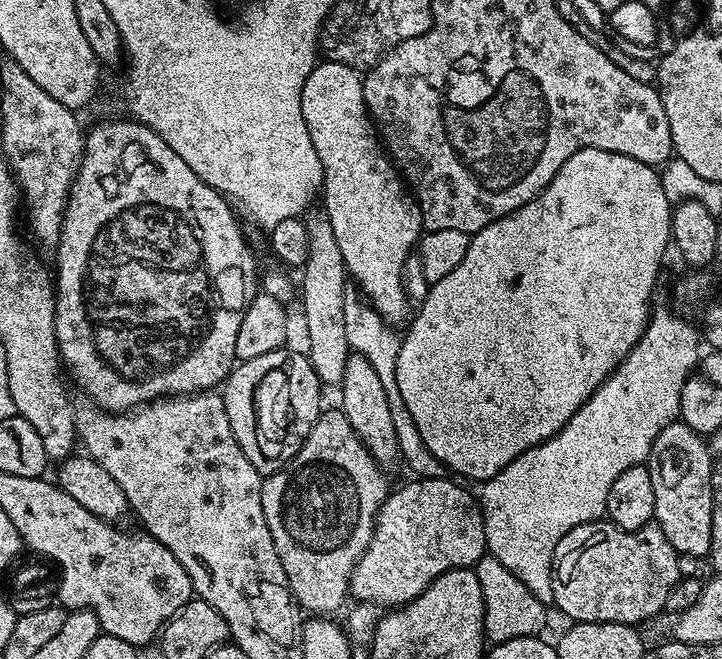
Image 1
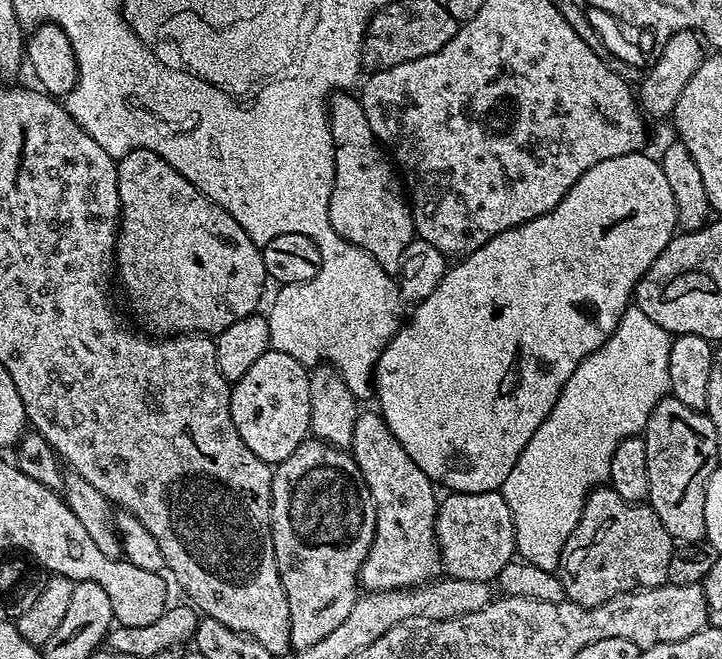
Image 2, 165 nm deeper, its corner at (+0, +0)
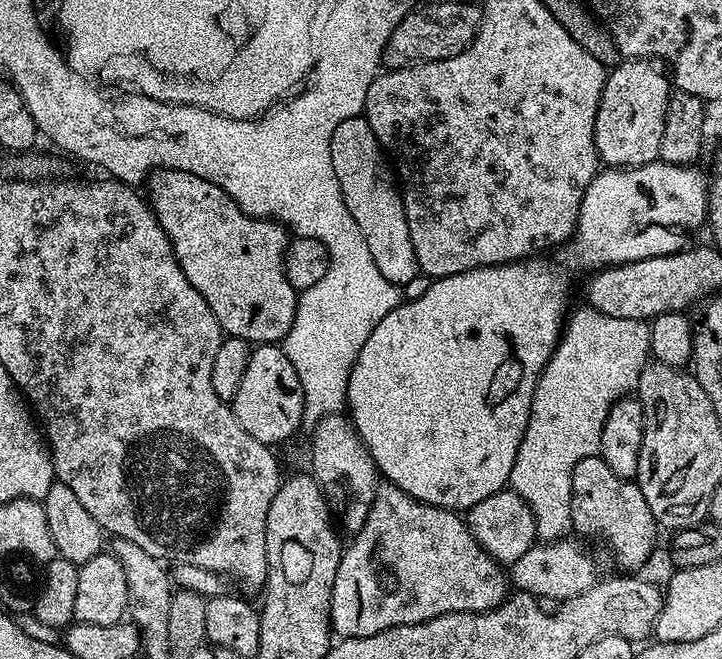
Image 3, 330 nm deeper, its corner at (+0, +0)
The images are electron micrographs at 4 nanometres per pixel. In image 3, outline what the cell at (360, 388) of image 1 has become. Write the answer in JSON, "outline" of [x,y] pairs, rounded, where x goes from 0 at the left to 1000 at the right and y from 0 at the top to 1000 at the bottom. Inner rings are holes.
{"outline":[[[532,731],[522,739],[507,792],[483,819],[471,841],[457,907],[457,941],[467,967],[507,968],[536,953],[590,944],[625,929],[676,929],[705,903],[699,863],[668,835],[641,781],[596,768],[544,734]]]}

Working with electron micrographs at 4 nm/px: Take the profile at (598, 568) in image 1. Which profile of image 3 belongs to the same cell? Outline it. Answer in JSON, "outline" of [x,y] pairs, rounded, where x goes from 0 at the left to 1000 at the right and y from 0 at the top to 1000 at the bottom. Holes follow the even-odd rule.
{"outline":[[[828,689],[805,695],[792,715],[792,798],[799,815],[832,813],[842,824],[855,863],[886,865],[909,832],[911,797],[880,727],[856,725]]]}

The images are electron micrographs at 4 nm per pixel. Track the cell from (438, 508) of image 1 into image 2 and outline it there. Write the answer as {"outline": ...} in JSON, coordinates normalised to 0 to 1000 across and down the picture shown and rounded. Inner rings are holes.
{"outline":[[[697,745],[684,747],[620,747],[608,760],[604,774],[604,827],[609,830],[609,854],[614,866],[629,877],[645,877],[651,883],[681,883],[712,850],[715,806],[706,768]]]}

